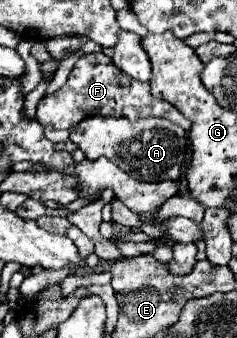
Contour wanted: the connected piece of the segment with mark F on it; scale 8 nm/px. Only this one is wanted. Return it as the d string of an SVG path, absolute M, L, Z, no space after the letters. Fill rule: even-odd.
M103 52L87 54L79 58L69 74L67 84L55 94L45 96L37 106L37 120L39 124L43 124L43 128L69 130L87 116L113 116L113 118L129 118L129 120L157 116L157 118L167 118L185 130L191 128L191 122L173 104L151 96L149 82L133 80L131 76L115 68L115 64L111 64L111 58L107 58Z

